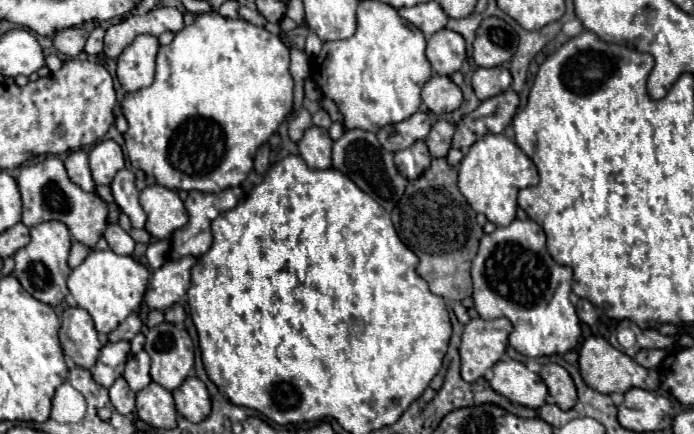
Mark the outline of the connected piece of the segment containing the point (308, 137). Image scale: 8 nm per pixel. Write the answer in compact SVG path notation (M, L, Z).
M312 126L304 132L298 142L300 156L310 168L330 168L332 166L332 140L324 128Z

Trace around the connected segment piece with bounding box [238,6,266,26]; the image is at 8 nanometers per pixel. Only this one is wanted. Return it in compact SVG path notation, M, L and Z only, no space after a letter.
M242 6L238 12L240 12L240 16L242 16L244 20L248 20L248 22L252 22L252 24L256 24L256 26L264 26L264 24L266 24L266 20L264 20L256 10L250 10L250 8Z

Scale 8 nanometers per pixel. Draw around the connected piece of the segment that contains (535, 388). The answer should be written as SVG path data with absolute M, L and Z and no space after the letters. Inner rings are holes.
M504 358L494 364L492 372L494 372L490 380L492 390L508 398L510 402L522 404L526 408L540 408L544 404L548 396L546 384L522 362Z

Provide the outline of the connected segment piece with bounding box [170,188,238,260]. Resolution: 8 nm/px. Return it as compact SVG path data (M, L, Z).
M228 188L218 194L190 192L186 198L188 224L174 232L170 238L170 260L180 260L184 256L200 258L212 246L210 222L222 212L232 210L238 204L238 192Z

